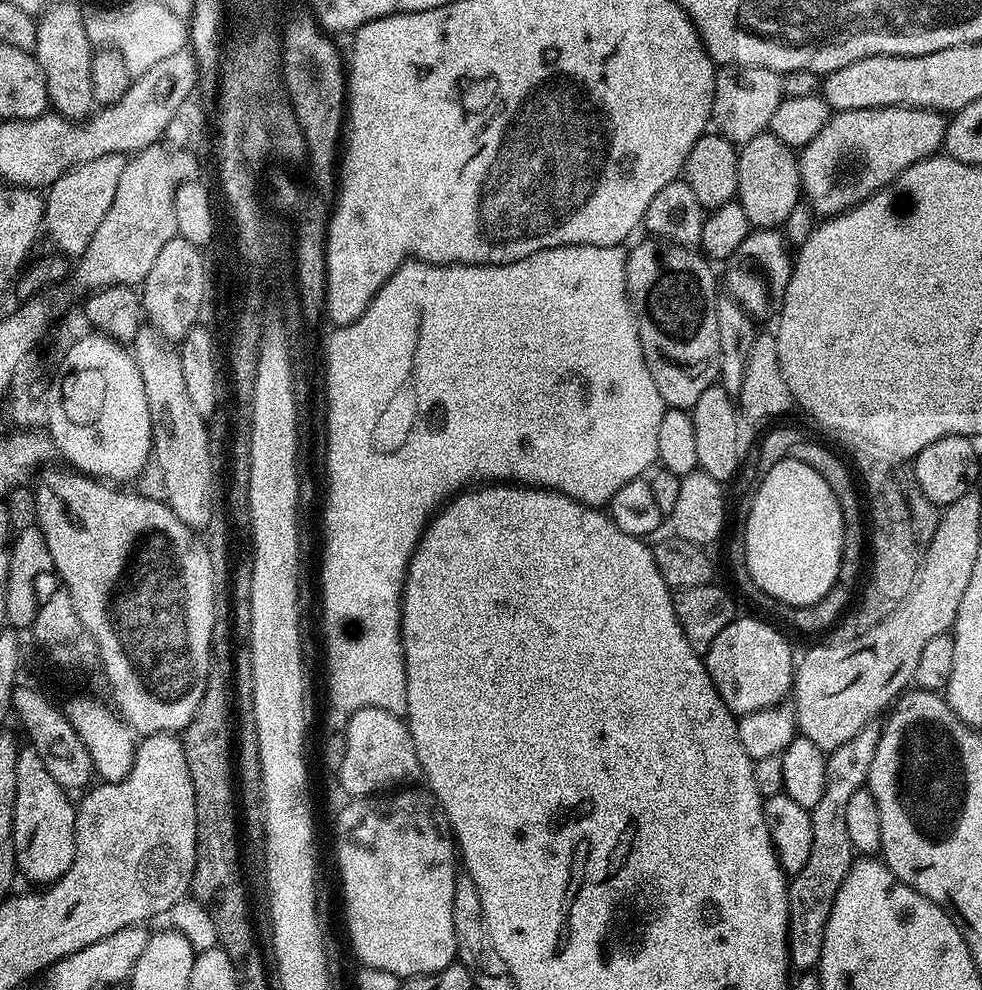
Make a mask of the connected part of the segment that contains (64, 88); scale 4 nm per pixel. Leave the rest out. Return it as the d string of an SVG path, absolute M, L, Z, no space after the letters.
M49 3L39 13L38 42L34 53L38 66L46 78L49 105L68 120L81 121L93 111L90 66L94 45L83 25L84 12L72 4Z

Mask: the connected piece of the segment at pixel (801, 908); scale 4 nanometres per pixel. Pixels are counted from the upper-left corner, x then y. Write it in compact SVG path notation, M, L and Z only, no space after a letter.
M867 724L850 742L842 742L838 750L826 756L826 790L818 806L810 809L814 826L814 846L810 846L810 859L788 882L788 958L793 969L812 970L820 963L826 922L834 906L834 898L854 863L854 849L850 833L846 830L846 805L850 797L868 783L870 762L878 748L880 724Z

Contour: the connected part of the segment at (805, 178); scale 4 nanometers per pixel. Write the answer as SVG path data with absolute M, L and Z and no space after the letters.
M890 106L832 112L807 146L799 149L803 199L820 218L849 212L892 184L919 160L937 155L944 143L945 127L945 117L931 108Z

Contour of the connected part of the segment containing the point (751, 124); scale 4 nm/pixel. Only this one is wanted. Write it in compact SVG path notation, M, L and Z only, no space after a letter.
M721 67L714 82L711 127L731 144L742 146L750 142L750 138L768 131L770 118L774 118L781 99L781 77L769 68Z

